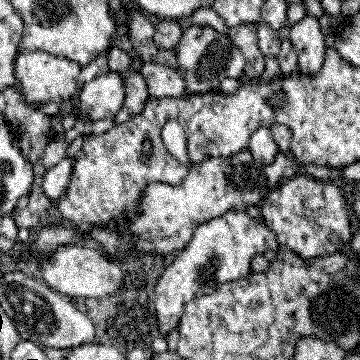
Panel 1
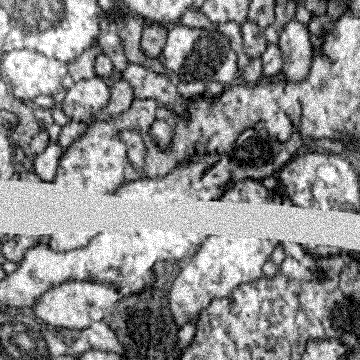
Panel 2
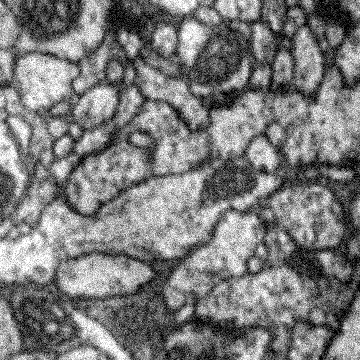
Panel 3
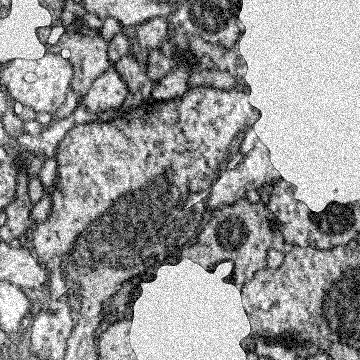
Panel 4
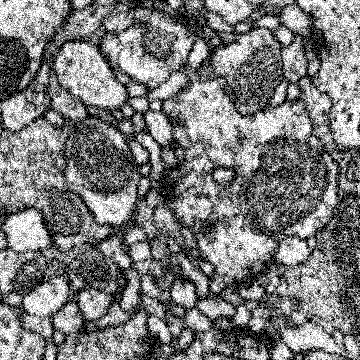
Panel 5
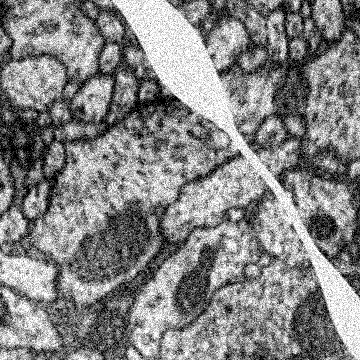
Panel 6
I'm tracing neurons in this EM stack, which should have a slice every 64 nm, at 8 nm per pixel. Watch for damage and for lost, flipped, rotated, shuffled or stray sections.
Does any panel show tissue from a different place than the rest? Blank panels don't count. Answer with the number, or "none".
5

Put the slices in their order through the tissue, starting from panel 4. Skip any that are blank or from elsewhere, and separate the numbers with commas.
4, 6, 1, 2, 3

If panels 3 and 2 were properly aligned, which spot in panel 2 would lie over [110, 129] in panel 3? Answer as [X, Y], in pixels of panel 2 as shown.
[98, 123]

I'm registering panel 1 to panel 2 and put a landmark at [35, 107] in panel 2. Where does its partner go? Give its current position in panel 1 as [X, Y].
[47, 116]

